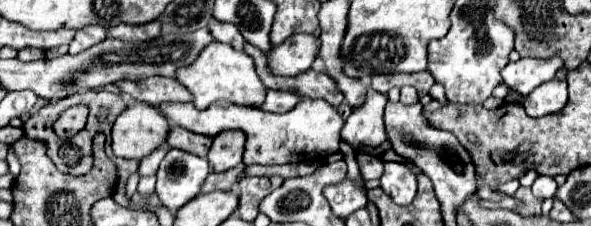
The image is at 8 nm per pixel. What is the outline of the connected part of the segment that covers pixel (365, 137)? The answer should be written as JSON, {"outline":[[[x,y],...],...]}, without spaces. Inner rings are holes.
{"outline":[[[368,85],[364,105],[352,109],[352,115],[346,119],[342,127],[342,139],[348,141],[354,149],[362,145],[370,145],[370,147],[382,145],[386,141],[386,129],[384,129],[386,103],[388,97],[376,93],[372,85]]]}

